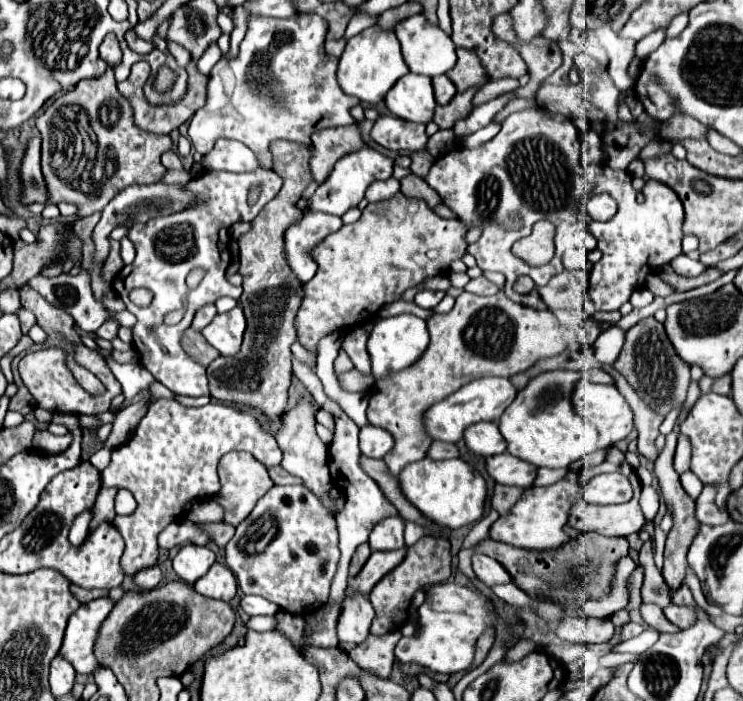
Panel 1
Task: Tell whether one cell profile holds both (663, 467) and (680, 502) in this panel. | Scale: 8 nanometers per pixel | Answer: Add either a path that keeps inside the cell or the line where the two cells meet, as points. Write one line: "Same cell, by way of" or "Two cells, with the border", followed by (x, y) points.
Same cell, by way of (669, 485)

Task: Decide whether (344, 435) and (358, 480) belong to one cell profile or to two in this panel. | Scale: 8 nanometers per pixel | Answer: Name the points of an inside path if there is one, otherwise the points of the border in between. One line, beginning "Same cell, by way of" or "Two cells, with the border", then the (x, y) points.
Same cell, by way of (351, 456)

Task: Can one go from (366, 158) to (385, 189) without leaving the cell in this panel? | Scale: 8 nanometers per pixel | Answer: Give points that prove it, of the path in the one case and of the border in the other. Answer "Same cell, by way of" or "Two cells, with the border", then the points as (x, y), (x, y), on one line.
Two cells, with the border (365, 198), (365, 191), (368, 189), (368, 186), (372, 184), (372, 182), (387, 180), (388, 178), (392, 177)

